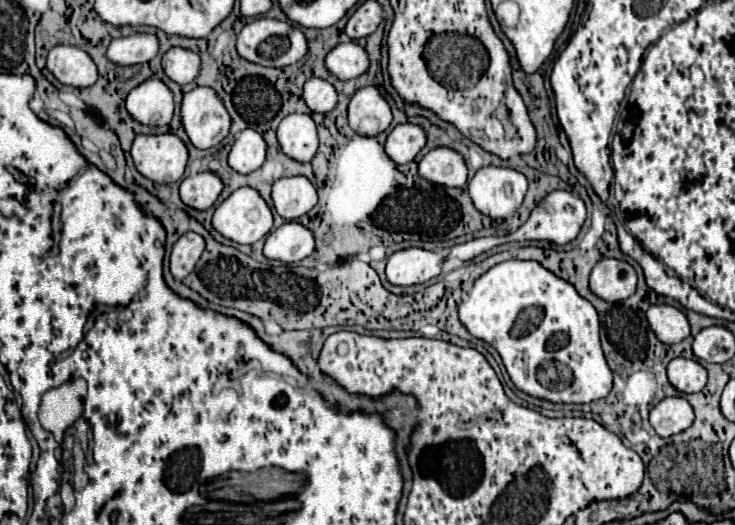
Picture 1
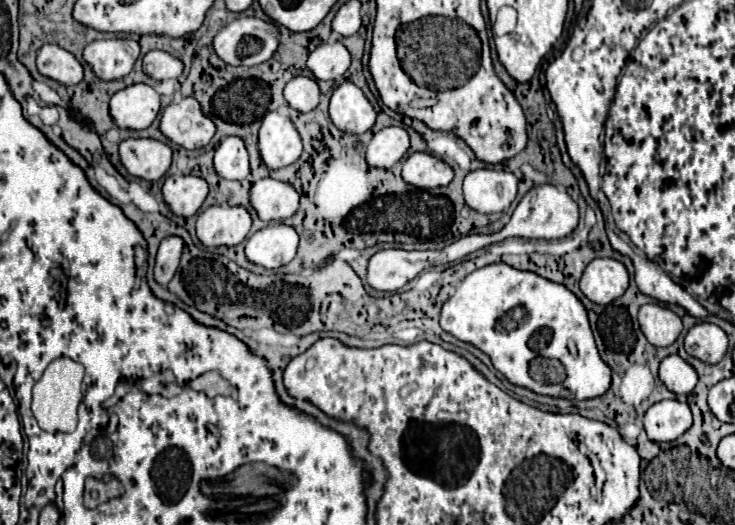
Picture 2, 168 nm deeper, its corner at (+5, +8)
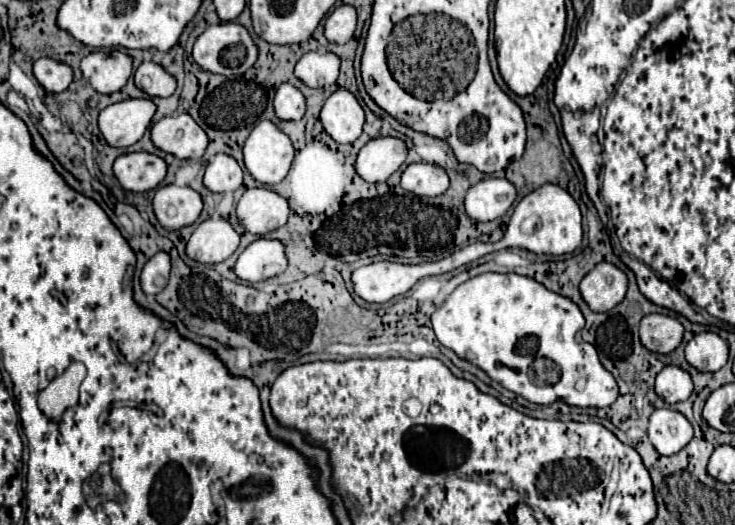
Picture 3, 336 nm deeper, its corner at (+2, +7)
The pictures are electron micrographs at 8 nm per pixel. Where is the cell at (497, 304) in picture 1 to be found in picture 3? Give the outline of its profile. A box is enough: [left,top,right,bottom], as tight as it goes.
[431,273,619,407]

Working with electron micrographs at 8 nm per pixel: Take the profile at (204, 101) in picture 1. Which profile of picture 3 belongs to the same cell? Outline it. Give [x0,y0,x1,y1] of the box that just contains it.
[151,113,209,159]

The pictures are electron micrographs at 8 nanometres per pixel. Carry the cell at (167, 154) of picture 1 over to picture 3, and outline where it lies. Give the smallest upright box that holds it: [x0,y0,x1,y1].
[113,153,167,193]

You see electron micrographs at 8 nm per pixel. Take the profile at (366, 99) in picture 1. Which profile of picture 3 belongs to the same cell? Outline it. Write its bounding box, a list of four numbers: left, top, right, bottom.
[319,89,365,143]

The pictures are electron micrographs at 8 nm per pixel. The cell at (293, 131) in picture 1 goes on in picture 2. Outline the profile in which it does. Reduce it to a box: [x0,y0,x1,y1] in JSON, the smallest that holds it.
[258,112,302,168]

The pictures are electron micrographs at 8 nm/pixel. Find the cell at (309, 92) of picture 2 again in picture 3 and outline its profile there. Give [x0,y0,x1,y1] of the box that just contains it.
[273,83,305,121]

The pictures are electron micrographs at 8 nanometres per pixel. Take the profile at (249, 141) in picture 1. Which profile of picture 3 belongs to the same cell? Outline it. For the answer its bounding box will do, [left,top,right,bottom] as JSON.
[203,153,243,193]

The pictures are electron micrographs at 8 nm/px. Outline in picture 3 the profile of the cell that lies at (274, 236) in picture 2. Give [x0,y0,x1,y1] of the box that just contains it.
[235,239,287,283]

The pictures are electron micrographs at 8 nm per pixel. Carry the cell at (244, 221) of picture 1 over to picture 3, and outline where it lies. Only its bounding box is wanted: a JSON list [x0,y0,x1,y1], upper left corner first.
[185,219,239,265]

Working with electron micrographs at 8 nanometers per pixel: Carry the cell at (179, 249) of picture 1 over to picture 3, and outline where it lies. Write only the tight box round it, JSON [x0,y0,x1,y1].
[141,251,171,295]

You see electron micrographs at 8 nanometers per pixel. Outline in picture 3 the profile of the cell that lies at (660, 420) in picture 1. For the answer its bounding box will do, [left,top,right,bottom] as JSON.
[647,409,693,457]

